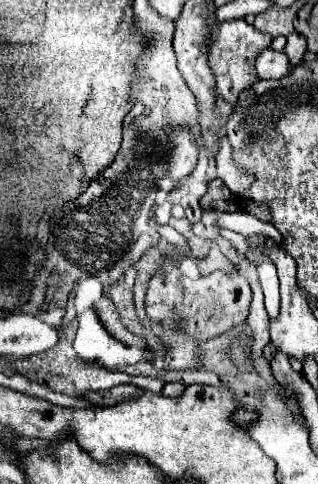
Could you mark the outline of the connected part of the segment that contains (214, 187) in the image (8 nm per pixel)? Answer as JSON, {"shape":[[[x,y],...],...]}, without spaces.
{"shape":[[[211,180],[205,196],[201,198],[201,208],[207,212],[217,210],[219,212],[233,213],[239,210],[239,200],[228,188],[221,184],[221,180]]]}

